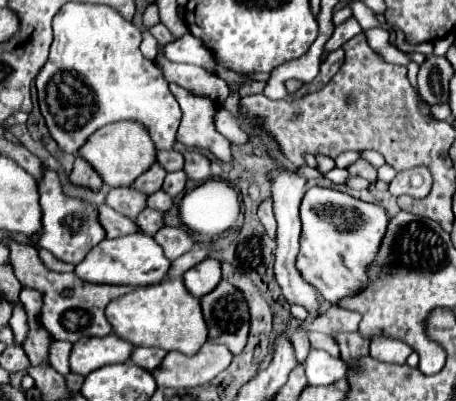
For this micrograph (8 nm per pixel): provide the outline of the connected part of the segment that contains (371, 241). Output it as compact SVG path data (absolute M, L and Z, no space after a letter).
M308 188L300 204L302 236L296 268L330 304L340 298L360 292L366 286L366 264L378 252L378 244L386 232L388 216L376 204L352 198L346 192L332 188Z

